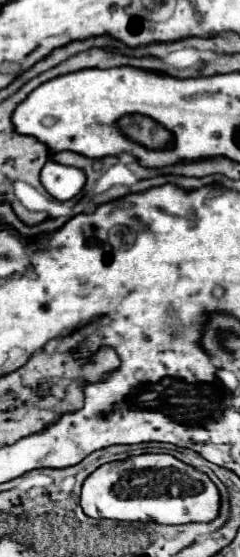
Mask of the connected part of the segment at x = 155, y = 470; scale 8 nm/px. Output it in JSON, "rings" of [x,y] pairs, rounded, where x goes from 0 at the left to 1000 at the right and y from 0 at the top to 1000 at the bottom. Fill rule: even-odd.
{"rings":[[[588,813],[521,828],[404,838],[338,874],[329,907],[363,928],[488,935],[646,935],[688,943],[879,939],[913,928],[921,889],[904,871],[813,838],[704,813]]]}

